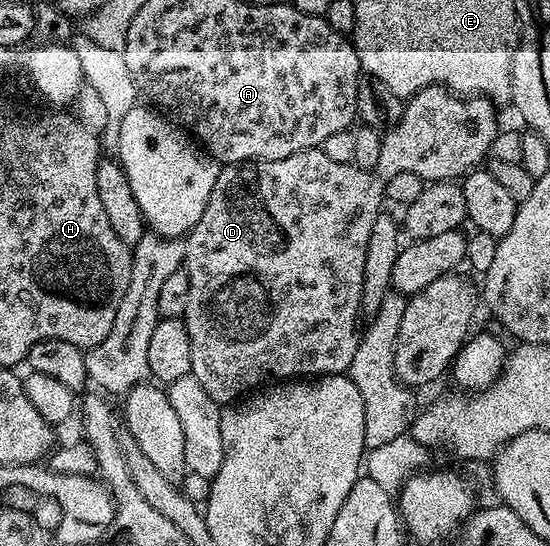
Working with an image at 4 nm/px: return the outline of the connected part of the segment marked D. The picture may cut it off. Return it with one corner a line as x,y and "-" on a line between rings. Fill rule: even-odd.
435,85
410,96
398,125
389,128
381,136
381,139
386,142
386,151
378,151
371,171
355,167
353,163
332,161
328,153
324,153
317,147
300,153
292,153
292,157
284,157
280,161
251,161
221,168
216,185
213,186
211,196
208,197
207,205
204,207
204,213
184,239
186,243
184,270
188,273
188,309
184,322
188,329
188,341
192,341
190,374
196,377
196,381
200,381
200,385
204,385
204,389
208,389
208,397
215,399
220,405
230,405
241,400
247,393
263,385
273,384
275,381
340,375
348,371
356,354
360,336
358,319
360,320
362,309
364,261
368,257
368,237
372,237
372,225
383,210
382,203
384,204
388,182
399,173
416,173
426,183
454,181
469,174
481,164
479,162
483,158
484,161
490,155
492,141
499,133
500,124
494,110
496,110
495,104
481,95
463,97
455,95
453,91
447,91
445,87

